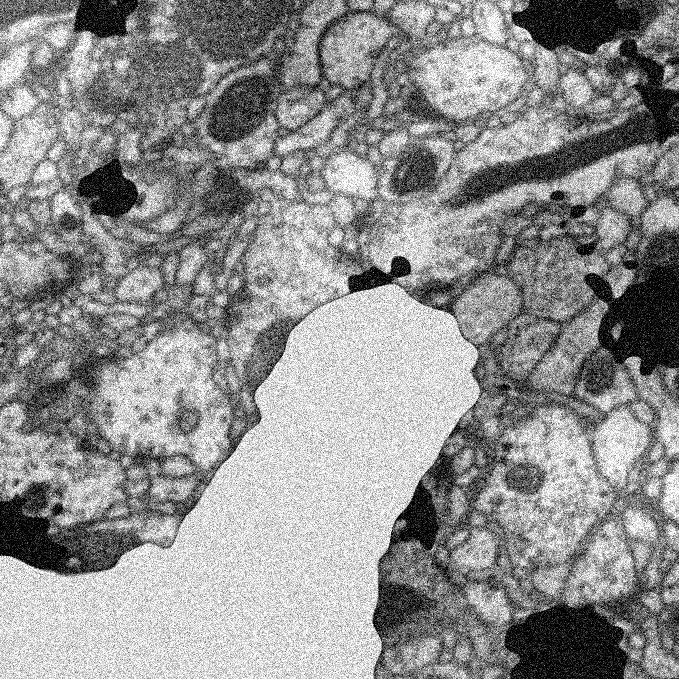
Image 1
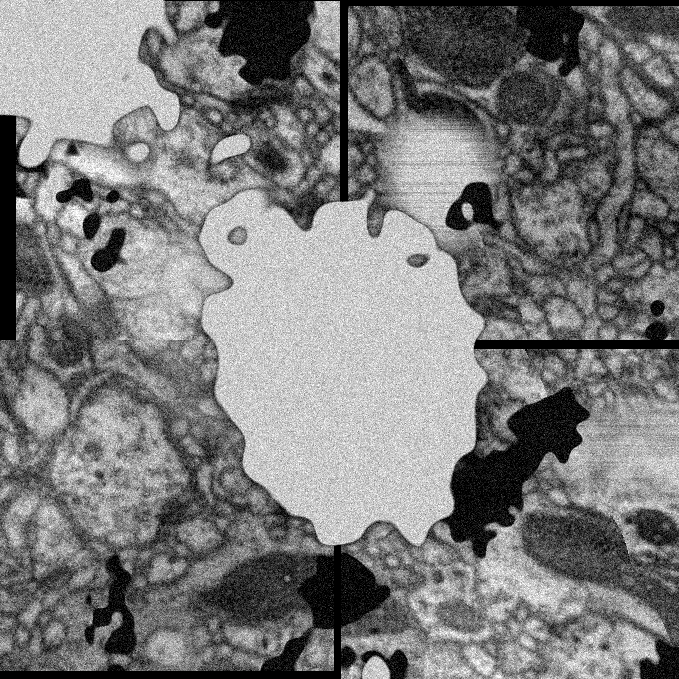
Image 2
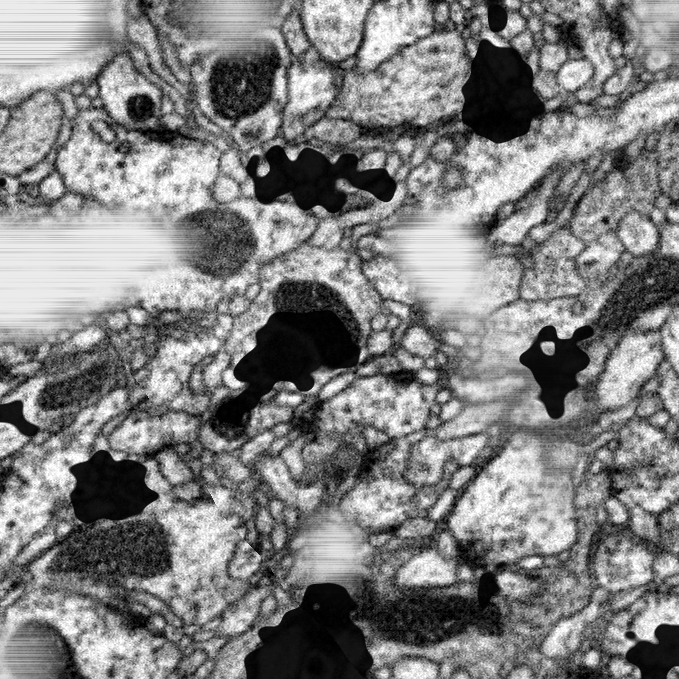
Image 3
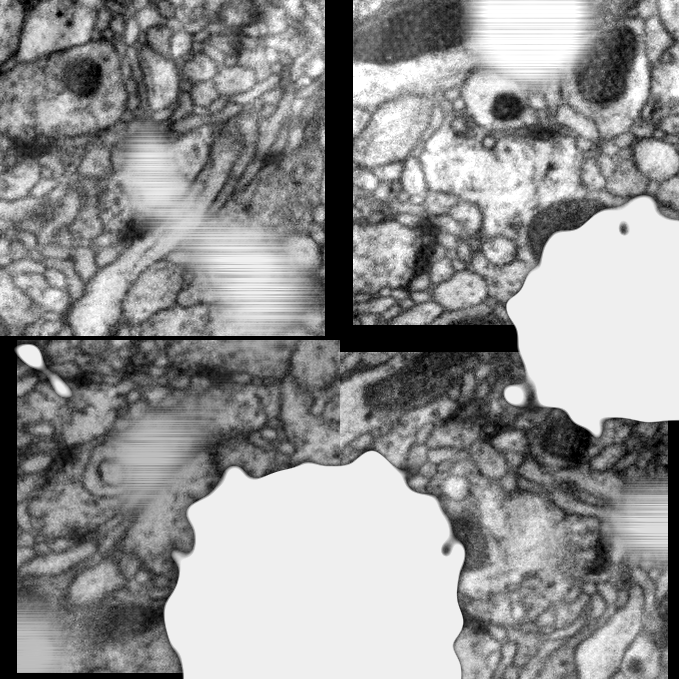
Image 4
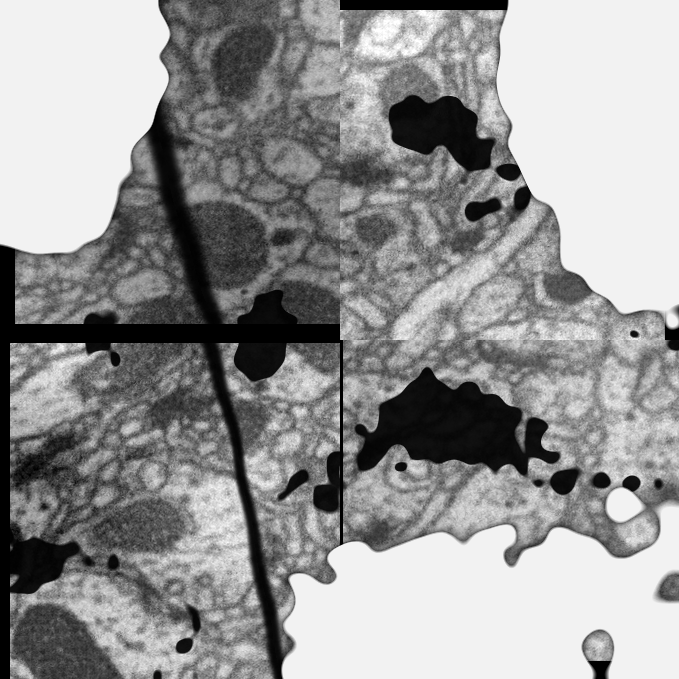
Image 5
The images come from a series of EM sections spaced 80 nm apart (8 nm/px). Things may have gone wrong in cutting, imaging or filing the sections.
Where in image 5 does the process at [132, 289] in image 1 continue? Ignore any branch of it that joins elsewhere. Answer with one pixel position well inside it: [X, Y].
[148, 285]

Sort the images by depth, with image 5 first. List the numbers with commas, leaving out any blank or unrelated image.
5, 4, 3, 2, 1

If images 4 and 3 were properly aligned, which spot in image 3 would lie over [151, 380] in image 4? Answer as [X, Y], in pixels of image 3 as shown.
[466, 376]

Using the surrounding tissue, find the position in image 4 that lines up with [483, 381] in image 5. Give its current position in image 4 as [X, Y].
[173, 389]

